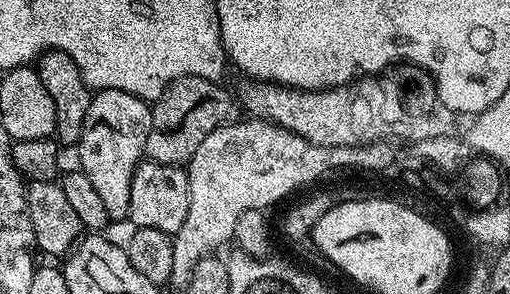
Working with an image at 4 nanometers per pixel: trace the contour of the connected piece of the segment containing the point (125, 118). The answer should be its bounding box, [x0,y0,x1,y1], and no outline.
[79,90,152,219]

